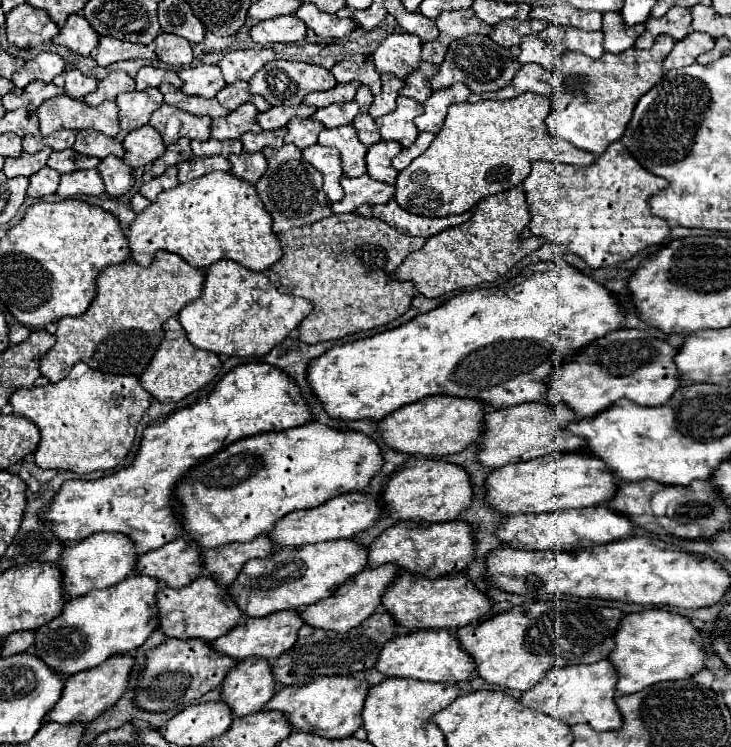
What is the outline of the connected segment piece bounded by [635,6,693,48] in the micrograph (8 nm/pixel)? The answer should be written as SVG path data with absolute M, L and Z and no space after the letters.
M673 6L663 18L649 18L649 22L645 22L645 32L637 38L635 48L649 48L653 46L655 38L659 34L669 34L675 40L681 40L689 34L691 28L691 12L687 8L681 6Z

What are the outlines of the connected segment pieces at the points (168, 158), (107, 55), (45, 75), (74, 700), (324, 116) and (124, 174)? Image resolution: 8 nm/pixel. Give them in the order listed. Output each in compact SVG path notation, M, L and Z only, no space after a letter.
M179 138L177 142L169 144L169 146L165 148L165 152L153 162L153 166L151 166L153 176L161 176L169 166L175 166L177 162L185 162L185 160L189 160L189 158L193 156L189 144L191 144L189 138Z
M103 36L99 40L99 46L95 50L95 60L99 66L109 66L113 62L125 60L121 56L143 56L143 58L157 58L157 54L145 46L145 44L133 44L133 42L125 42L125 40L117 40L111 36Z
M39 52L33 60L27 60L25 66L13 74L13 84L17 88L25 88L33 80L51 82L57 74L65 70L65 62L59 54L53 52Z
M113 656L105 660L101 666L95 666L91 670L85 670L81 674L75 674L73 678L65 680L65 688L61 692L59 702L49 710L43 722L57 722L57 724L89 724L93 722L101 712L105 712L109 706L113 706L129 680L129 670L133 668L133 658L131 656Z
M343 102L343 104L335 104L335 106L327 106L327 108L319 108L313 118L323 122L325 128L337 128L343 124L351 124L353 118L357 116L359 106L357 102Z
M107 156L99 162L97 166L97 172L99 176L103 178L103 184L105 184L105 192L111 196L111 198L119 198L123 194L127 194L133 184L135 184L135 176L133 176L133 168L127 166L123 162L123 158L117 158L117 156Z

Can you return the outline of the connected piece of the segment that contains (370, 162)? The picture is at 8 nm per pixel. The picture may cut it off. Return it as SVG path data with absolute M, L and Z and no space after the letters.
M377 142L373 148L367 150L367 174L373 180L379 182L387 182L387 184L395 184L397 178L397 170L393 168L391 160L393 156L397 156L401 152L403 146L399 146L397 142Z

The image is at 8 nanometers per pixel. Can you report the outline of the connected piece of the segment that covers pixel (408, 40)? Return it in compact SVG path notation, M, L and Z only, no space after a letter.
M407 32L389 34L373 54L377 72L391 72L399 78L407 78L421 64L419 40L419 36Z

